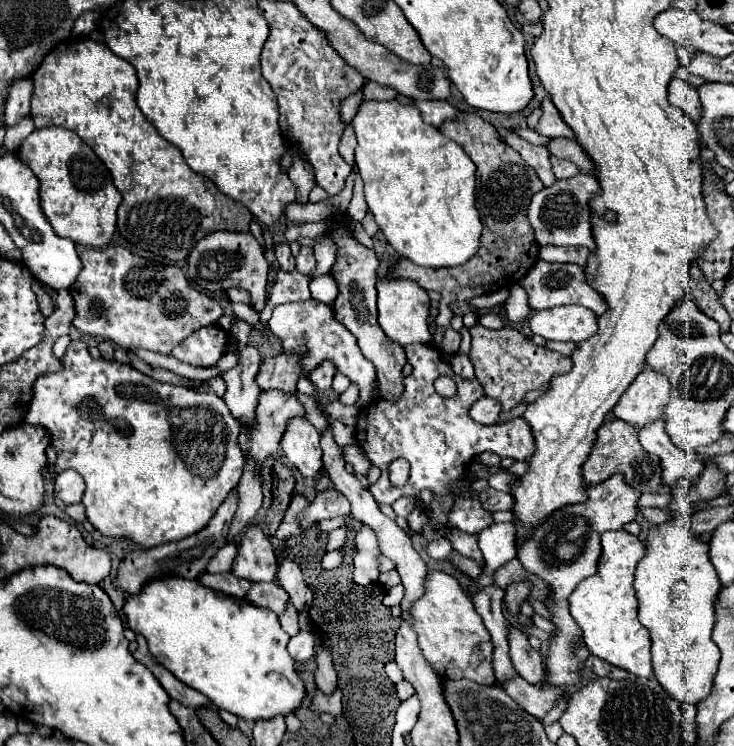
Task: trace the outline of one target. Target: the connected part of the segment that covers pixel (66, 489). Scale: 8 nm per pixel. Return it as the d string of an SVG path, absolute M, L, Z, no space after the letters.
M72 469L58 473L54 481L54 495L62 499L66 505L80 503L84 495L84 479Z

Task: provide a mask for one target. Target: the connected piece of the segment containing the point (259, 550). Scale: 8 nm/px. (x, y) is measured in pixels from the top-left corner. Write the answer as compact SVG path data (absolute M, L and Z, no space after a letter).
M250 527L244 533L232 573L252 583L276 581L278 559L276 559L272 543L268 541L268 537L262 533L260 527Z

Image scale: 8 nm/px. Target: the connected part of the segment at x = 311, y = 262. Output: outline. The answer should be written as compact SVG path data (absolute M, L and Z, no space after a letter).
M304 247L304 249L300 249L300 253L296 255L296 271L300 271L302 275L312 277L314 269L316 269L314 249L312 249L312 247Z

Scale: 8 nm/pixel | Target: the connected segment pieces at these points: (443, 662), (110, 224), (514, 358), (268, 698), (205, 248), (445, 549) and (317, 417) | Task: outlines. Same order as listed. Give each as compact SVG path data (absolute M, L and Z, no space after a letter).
M442 571L428 573L426 593L412 605L414 629L418 635L418 645L430 667L446 679L468 677L480 685L494 685L496 675L492 667L492 641L480 615L476 613L472 599L462 591L460 583Z
M60 127L36 129L32 131L16 151L20 159L34 171L40 181L40 205L56 235L72 239L76 245L86 247L106 247L116 229L116 209L122 195L112 183L110 171L90 151L82 139Z
M478 323L470 329L470 335L472 335L470 361L474 365L476 379L480 381L488 397L494 397L502 403L504 411L514 409L528 391L544 387L544 379L552 379L554 375L562 375L572 369L570 357L532 343L532 339L522 335L518 329L504 327L500 331L492 331Z
M160 579L148 583L140 595L128 597L124 605L128 627L142 633L154 659L164 665L176 679L204 693L218 709L226 709L240 719L260 721L276 715L290 715L306 701L306 687L294 667L294 659L286 651L290 635L280 627L278 615L254 607L244 599L220 595L202 587L196 579Z
M216 231L200 239L200 243L188 255L188 279L192 287L206 293L242 287L252 295L252 307L256 307L258 313L266 305L266 277L268 277L268 261L264 259L260 243L250 233Z
M440 537L440 539L432 541L432 543L428 543L426 551L428 551L428 555L434 557L434 559L448 559L448 555L450 555L450 551L452 551L452 545L448 543L446 537Z
M298 393L300 395L300 401L304 403L304 407L306 407L306 419L318 429L318 431L326 431L328 429L328 423L326 423L326 419L322 417L322 413L316 409L316 403L310 399L310 397L306 397L304 393Z

